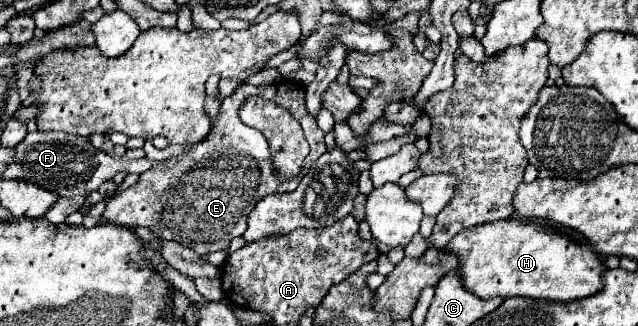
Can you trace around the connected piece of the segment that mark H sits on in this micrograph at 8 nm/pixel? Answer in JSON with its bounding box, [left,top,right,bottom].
[447,219,607,301]

